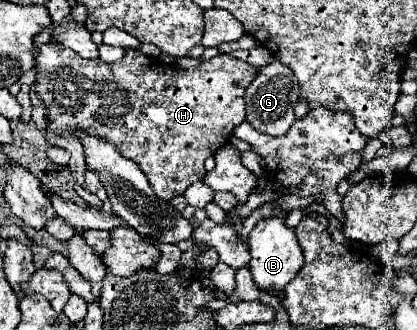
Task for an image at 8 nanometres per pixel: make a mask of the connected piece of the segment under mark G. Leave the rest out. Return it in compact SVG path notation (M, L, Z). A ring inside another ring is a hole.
M273 58L271 64L261 68L257 72L257 78L247 86L245 90L245 106L247 106L247 120L249 124L269 136L281 136L289 130L289 126L295 122L293 108L299 98L299 82L293 74L293 70L285 64L281 64L277 58Z

